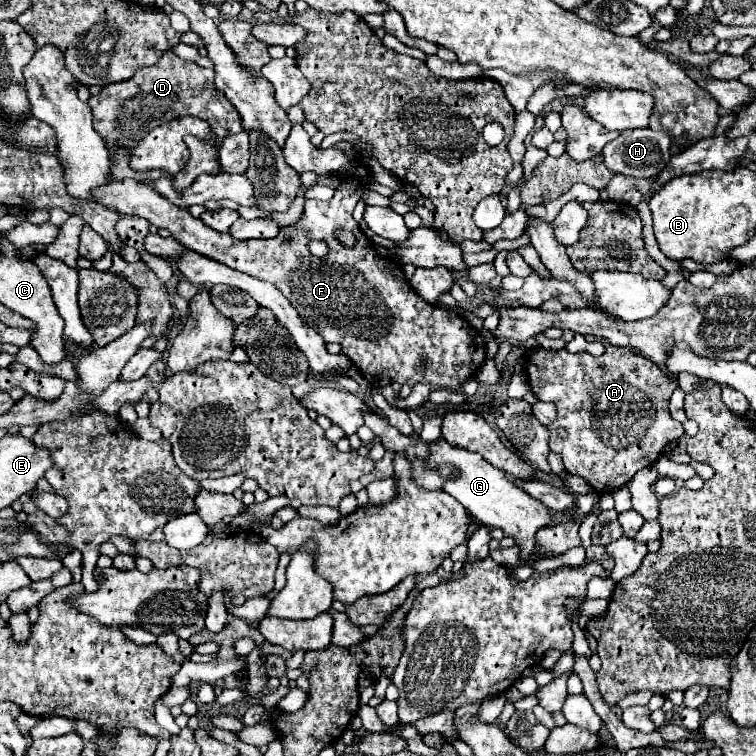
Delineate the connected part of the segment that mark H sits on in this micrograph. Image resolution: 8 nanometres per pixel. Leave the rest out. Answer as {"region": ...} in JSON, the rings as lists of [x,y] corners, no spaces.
{"region":[[[630,129],[622,131],[618,139],[608,143],[602,151],[604,163],[612,173],[622,173],[630,177],[656,177],[662,167],[670,159],[670,135],[666,131],[652,131],[652,129]]]}

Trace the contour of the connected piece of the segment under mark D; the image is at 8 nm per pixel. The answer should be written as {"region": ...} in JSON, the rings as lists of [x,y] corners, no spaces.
{"region":[[[166,51],[156,65],[136,71],[136,75],[128,81],[110,83],[98,95],[90,97],[88,105],[92,107],[94,127],[108,143],[122,143],[126,149],[136,147],[136,143],[148,131],[152,131],[152,127],[184,115],[208,121],[210,129],[220,139],[240,133],[242,125],[238,111],[232,107],[232,103],[228,103],[228,99],[224,99],[220,91],[216,91],[212,81],[212,69],[204,69],[194,61],[184,61],[172,51]]]}

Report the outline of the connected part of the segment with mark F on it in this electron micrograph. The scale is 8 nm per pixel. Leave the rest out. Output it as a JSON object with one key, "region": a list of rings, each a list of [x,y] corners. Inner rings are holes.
{"region":[[[134,179],[126,181],[112,181],[104,187],[98,187],[92,191],[94,197],[104,205],[110,207],[122,215],[136,215],[142,219],[148,219],[148,223],[168,229],[172,237],[182,243],[184,247],[198,251],[200,255],[206,255],[214,261],[220,261],[236,271],[242,271],[246,275],[252,275],[256,279],[264,279],[278,287],[282,295],[300,311],[300,319],[304,323],[316,327],[316,331],[326,339],[326,343],[340,343],[342,353],[358,367],[358,371],[366,377],[370,387],[380,389],[390,383],[400,383],[400,385],[410,385],[414,387],[416,383],[426,383],[430,389],[452,389],[460,391],[462,385],[474,377],[474,373],[480,369],[480,365],[486,361],[486,341],[484,337],[458,313],[450,309],[442,309],[438,305],[430,305],[416,291],[410,287],[408,279],[404,277],[400,265],[394,259],[386,259],[378,255],[374,243],[360,231],[358,223],[352,217],[352,211],[356,203],[362,197],[362,183],[356,183],[356,179],[344,179],[342,185],[336,189],[336,195],[330,201],[316,201],[316,199],[306,199],[304,203],[304,213],[302,217],[288,227],[282,227],[278,237],[274,239],[232,239],[230,233],[218,233],[210,227],[206,227],[200,219],[194,219],[186,207],[176,207],[168,199],[160,197],[152,187],[142,185]],[[334,229],[350,229],[358,245],[354,249],[346,249],[338,245],[334,239]],[[308,235],[312,239],[320,239],[328,243],[328,253],[326,257],[314,257],[308,251]]]}

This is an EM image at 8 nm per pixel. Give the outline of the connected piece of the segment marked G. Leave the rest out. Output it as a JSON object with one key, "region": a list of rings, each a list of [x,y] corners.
{"region":[[[440,439],[438,443],[432,443],[430,457],[426,459],[426,465],[430,469],[436,469],[440,465],[456,467],[458,469],[458,477],[446,481],[444,483],[444,491],[450,493],[456,501],[460,501],[464,505],[464,509],[472,517],[476,517],[484,525],[500,527],[504,531],[504,535],[512,537],[516,541],[516,545],[520,547],[520,559],[522,561],[530,561],[530,563],[536,561],[534,535],[536,535],[538,529],[550,525],[550,519],[552,519],[548,509],[538,499],[530,497],[526,491],[516,487],[514,481],[510,477],[506,477],[504,471],[492,467],[480,455],[464,451],[464,449],[458,449],[458,447],[452,447],[444,439]]]}

